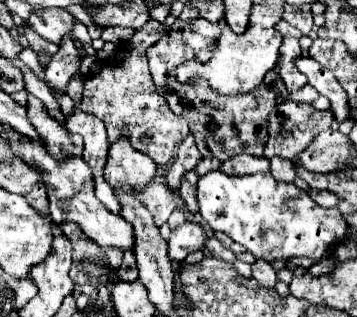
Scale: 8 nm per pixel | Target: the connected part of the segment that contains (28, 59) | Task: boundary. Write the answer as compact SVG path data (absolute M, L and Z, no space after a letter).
M30 48L22 50L18 56L20 56L20 60L24 60L24 64L26 64L28 68L32 68L32 72L34 72L36 76L40 76L40 78L42 78L42 72L44 72L44 68L40 68L40 62L38 62L36 54L34 54Z

